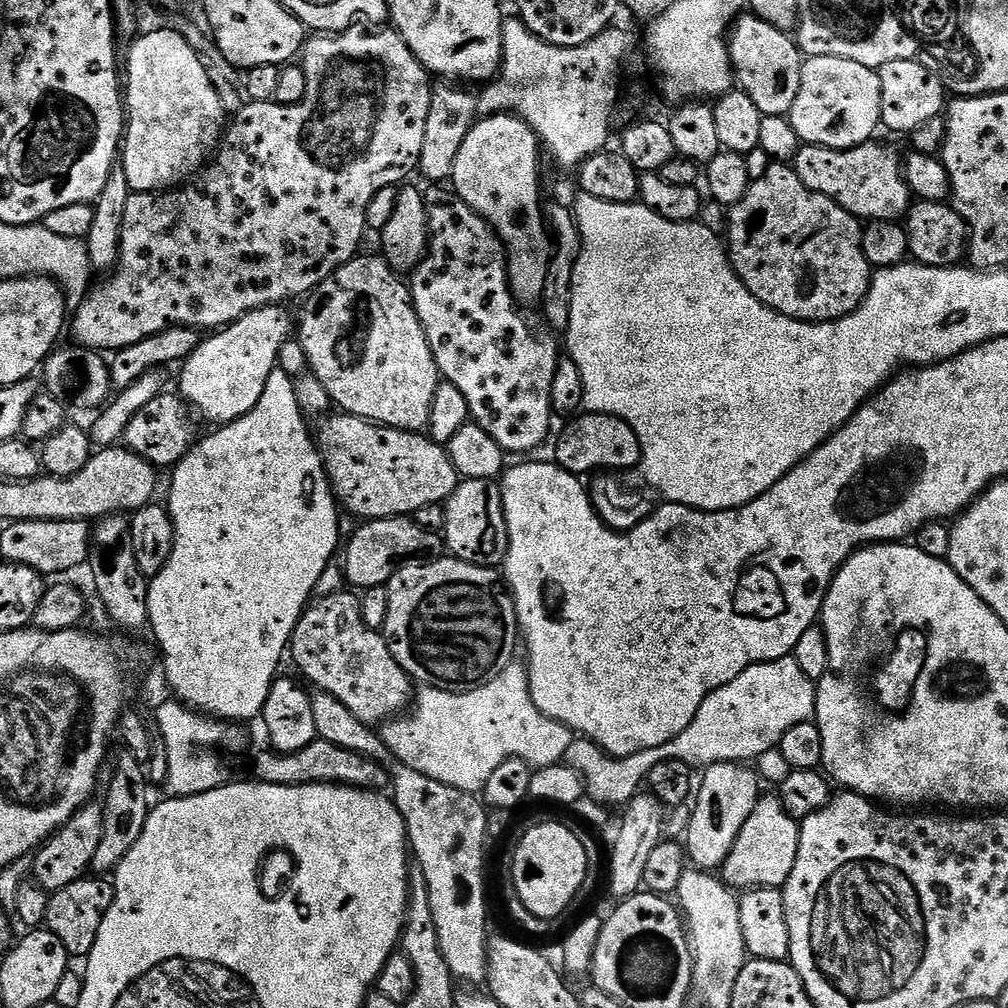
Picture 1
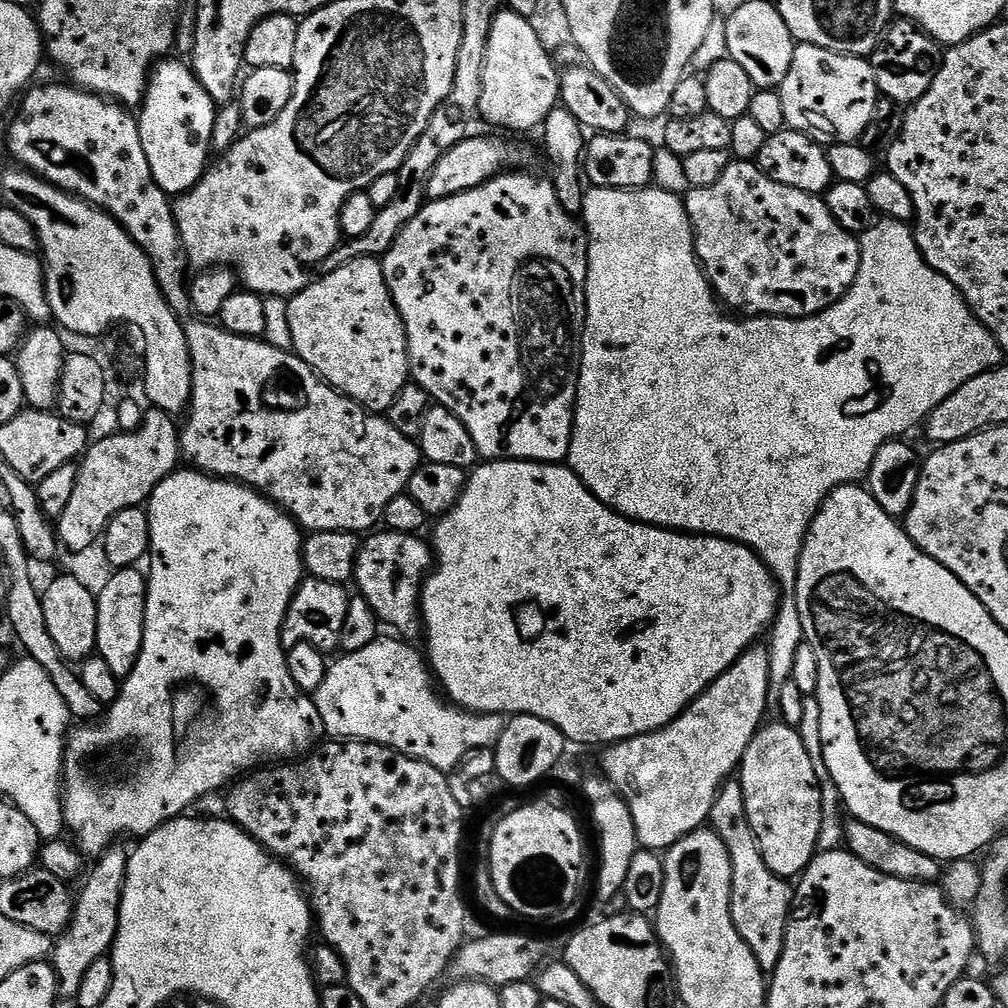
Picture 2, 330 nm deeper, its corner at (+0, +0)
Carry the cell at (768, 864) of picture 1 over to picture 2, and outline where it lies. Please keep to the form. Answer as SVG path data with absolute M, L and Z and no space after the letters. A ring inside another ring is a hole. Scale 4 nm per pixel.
M783 722L765 723L750 742L738 769L738 783L746 798L746 818L756 835L762 858L776 876L799 877L818 852L818 834L822 826L822 794L820 780L810 762L810 754L802 742L799 731Z

